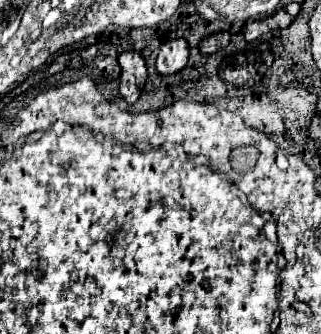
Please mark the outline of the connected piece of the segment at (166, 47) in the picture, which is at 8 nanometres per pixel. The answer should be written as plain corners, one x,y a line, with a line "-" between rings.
184,39
163,42
156,59
156,69
160,75
172,75
184,69
188,61
188,43

